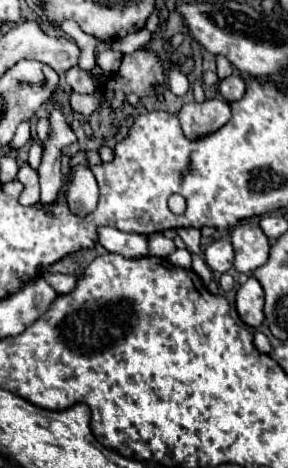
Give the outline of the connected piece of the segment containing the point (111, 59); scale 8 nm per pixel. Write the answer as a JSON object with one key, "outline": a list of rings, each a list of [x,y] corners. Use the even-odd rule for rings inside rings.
{"outline":[[[107,49],[98,54],[96,64],[105,72],[115,73],[121,63],[122,53]]]}

